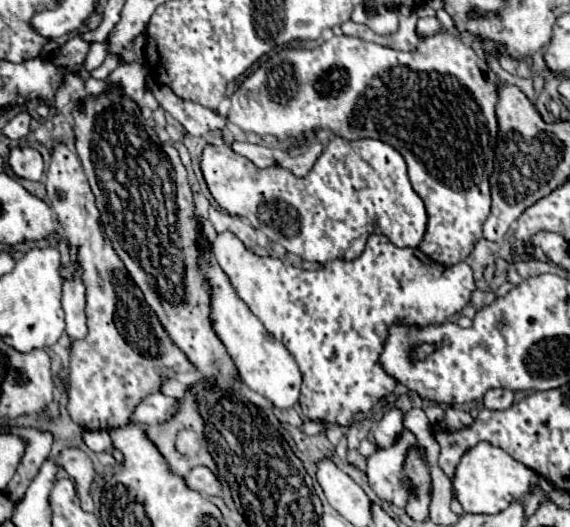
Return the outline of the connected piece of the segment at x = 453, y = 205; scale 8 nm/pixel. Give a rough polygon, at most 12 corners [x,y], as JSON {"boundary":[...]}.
{"boundary":[[441,30],[401,52],[279,50],[229,122],[331,130],[405,158],[421,250],[463,262],[489,216],[497,82]]}

